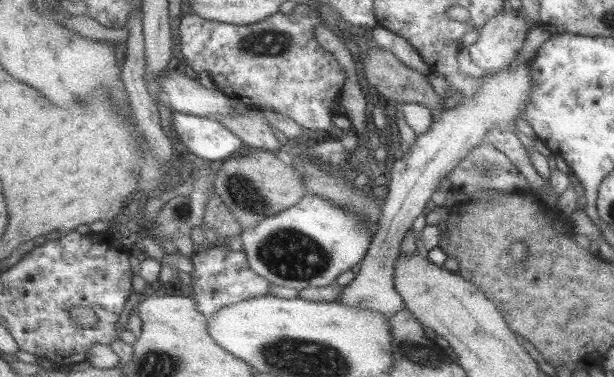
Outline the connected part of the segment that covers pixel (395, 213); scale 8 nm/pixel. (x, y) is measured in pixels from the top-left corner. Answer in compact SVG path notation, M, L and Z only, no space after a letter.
M527 63L514 70L500 70L488 75L476 97L453 109L438 112L427 133L417 136L410 151L390 164L389 196L383 201L380 229L360 264L356 279L344 286L342 295L339 295L340 304L386 315L407 309L404 298L396 289L394 275L396 260L403 251L403 239L432 201L440 181L454 172L475 147L487 141L486 135L492 128L506 128L512 132L514 118L522 117L524 105L531 100L531 77L532 69Z

